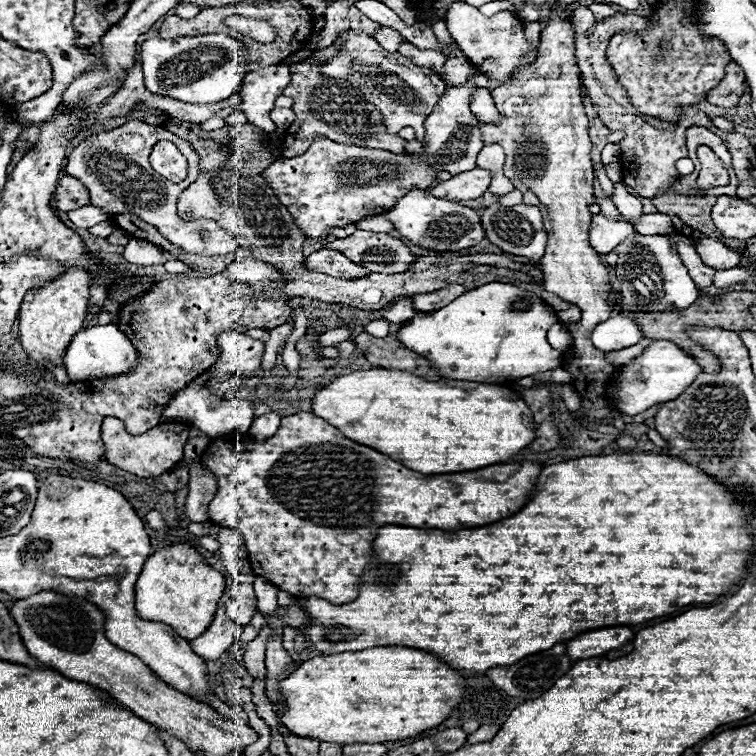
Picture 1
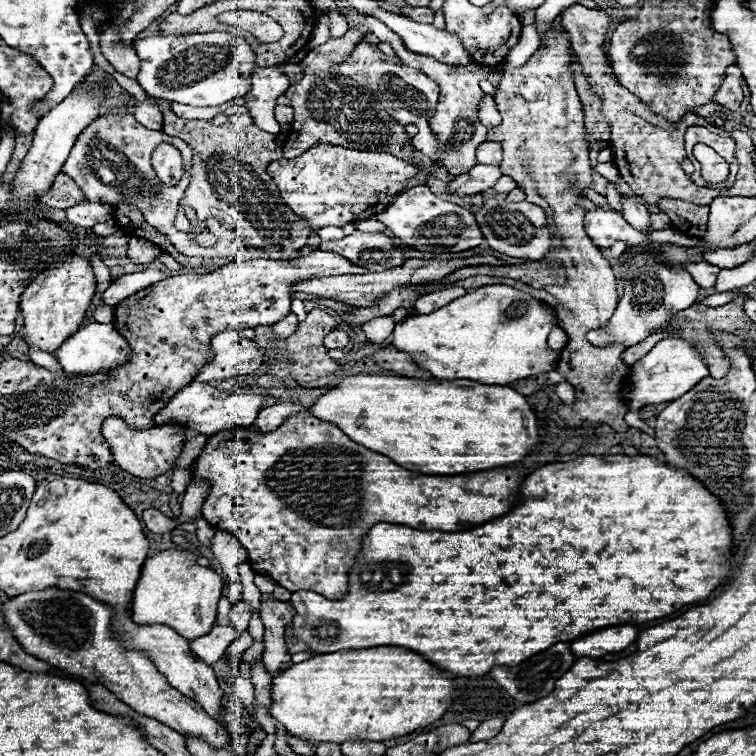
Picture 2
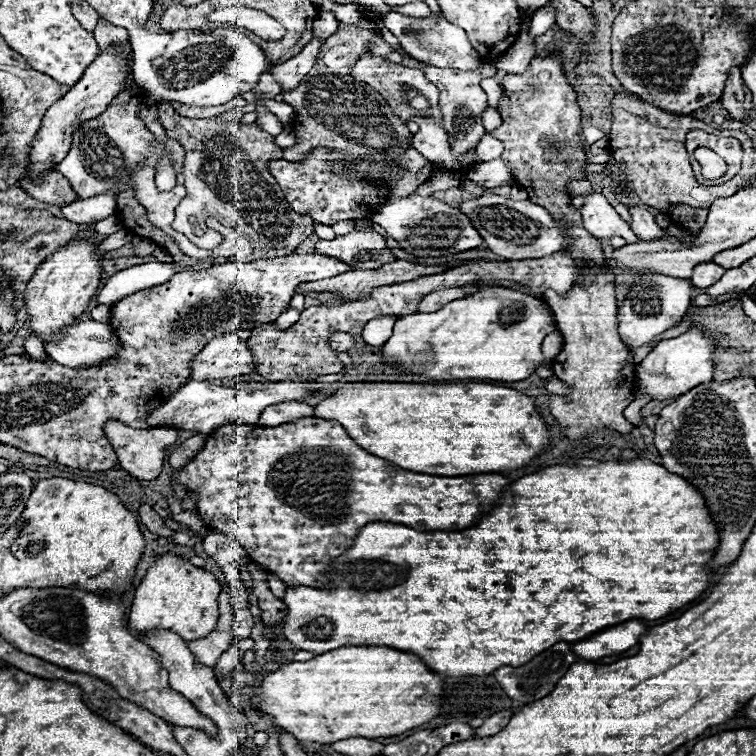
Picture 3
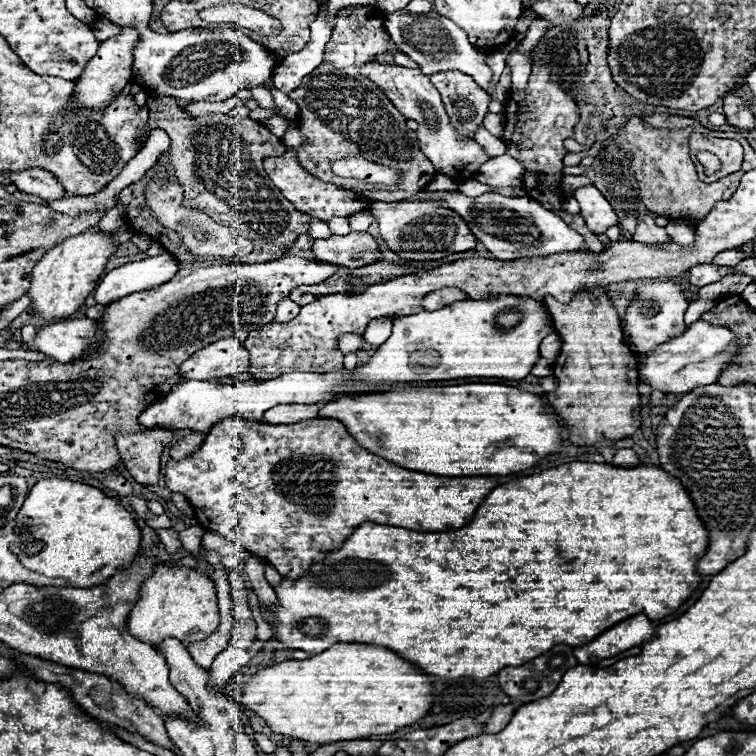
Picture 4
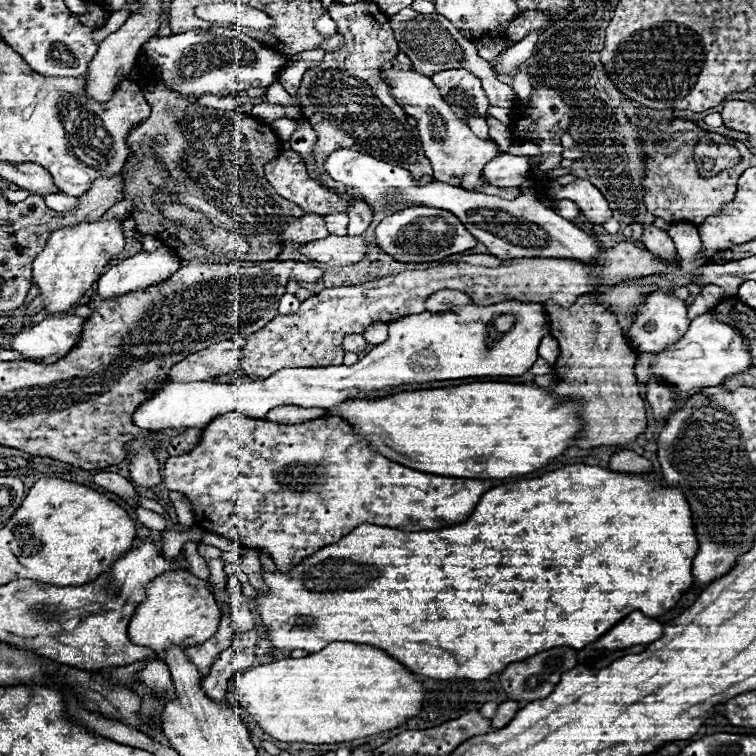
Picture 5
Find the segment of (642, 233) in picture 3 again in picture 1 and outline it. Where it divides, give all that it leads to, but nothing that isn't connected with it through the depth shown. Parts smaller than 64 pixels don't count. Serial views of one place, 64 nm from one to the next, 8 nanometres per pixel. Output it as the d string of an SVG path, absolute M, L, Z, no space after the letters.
M622 182L614 184L614 198L612 198L612 202L616 204L618 212L620 212L628 222L636 222L636 220L640 220L640 218L644 216L640 200L638 200L636 196L628 194L628 192L626 192L626 186L624 186Z

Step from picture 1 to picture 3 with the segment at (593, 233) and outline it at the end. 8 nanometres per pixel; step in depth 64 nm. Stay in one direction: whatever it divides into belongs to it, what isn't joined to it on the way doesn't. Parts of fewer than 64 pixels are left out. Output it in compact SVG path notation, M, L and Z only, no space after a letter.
M588 192L582 194L584 206L582 206L582 218L584 228L594 234L598 240L608 240L610 236L618 234L626 242L638 242L636 234L630 230L630 226L620 218L620 214L608 204L608 200L600 192Z

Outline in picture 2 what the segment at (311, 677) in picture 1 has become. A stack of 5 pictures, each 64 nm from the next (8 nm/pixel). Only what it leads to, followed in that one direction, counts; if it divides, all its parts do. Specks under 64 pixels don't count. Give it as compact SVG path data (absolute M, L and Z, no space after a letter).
M376 646L358 650L340 650L318 654L306 662L292 664L284 672L272 678L270 708L268 712L296 738L312 742L346 742L346 740L392 740L406 736L418 728L436 722L452 702L454 682L452 676L430 662L424 656L396 646Z

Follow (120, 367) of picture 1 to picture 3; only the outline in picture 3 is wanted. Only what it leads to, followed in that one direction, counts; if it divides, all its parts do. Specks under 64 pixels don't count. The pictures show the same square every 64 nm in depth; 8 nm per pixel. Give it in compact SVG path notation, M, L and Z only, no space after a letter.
M78 320L72 326L66 326L62 340L44 344L46 354L68 368L100 364L112 358L118 348L112 328L96 320Z

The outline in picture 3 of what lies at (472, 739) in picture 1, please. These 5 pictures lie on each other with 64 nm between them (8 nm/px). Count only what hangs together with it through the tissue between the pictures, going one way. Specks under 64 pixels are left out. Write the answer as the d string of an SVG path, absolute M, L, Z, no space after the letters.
M512 710L494 712L494 714L488 716L488 718L484 720L484 724L476 730L476 738L484 738L484 736L494 736L494 734L498 734L498 732L506 726L506 722L510 720L510 716L512 716Z

